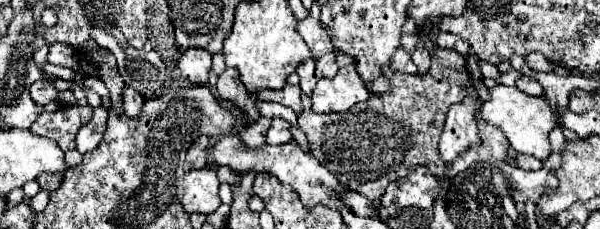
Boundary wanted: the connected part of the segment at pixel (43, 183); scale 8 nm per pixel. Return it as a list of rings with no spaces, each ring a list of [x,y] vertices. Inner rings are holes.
[[[44,172],[44,174],[40,174],[38,178],[38,184],[40,184],[40,188],[44,188],[44,190],[56,190],[58,186],[60,186],[60,182],[62,182],[62,174],[60,172]]]

